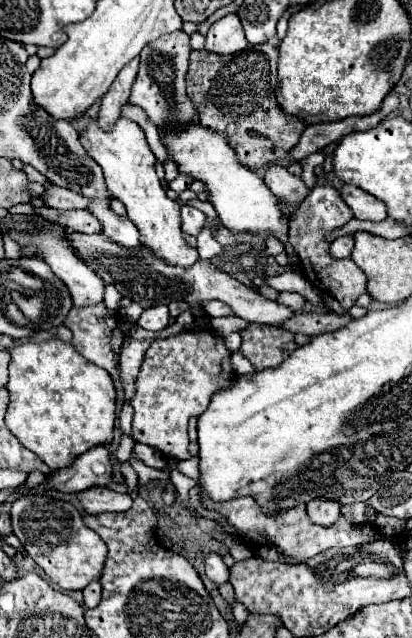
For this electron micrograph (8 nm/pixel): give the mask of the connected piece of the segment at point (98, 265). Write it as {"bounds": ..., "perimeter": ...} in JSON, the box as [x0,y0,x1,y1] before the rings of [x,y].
{"bounds":[67,233,295,325],"perimeter":[[[67,233],[67,241],[73,247],[73,251],[85,261],[85,265],[89,265],[105,283],[115,285],[115,289],[123,297],[135,299],[137,303],[143,305],[143,309],[149,309],[151,305],[153,307],[155,305],[169,305],[171,301],[187,301],[187,303],[199,305],[201,301],[207,301],[207,299],[219,299],[219,301],[227,303],[237,317],[241,317],[249,323],[281,325],[281,323],[285,323],[285,319],[291,319],[295,315],[293,309],[289,309],[277,301],[265,299],[257,291],[245,287],[243,283],[229,277],[227,273],[215,269],[213,263],[199,261],[189,269],[165,265],[147,247],[127,249],[101,233],[95,233],[95,235]]]}

